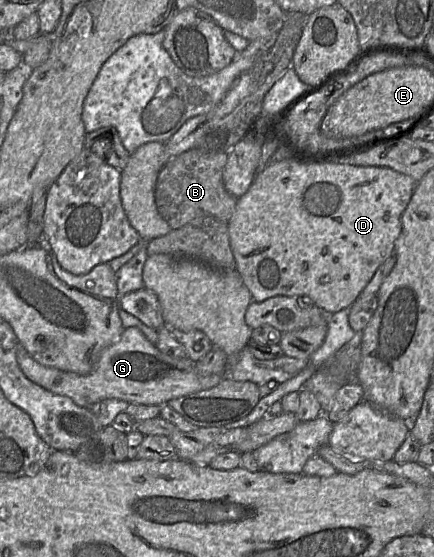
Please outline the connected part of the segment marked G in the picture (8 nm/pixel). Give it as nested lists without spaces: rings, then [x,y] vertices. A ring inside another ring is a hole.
[[[136,327],[125,328],[120,338],[99,354],[93,369],[86,375],[42,365],[20,343],[17,361],[28,379],[54,394],[71,398],[85,408],[106,399],[119,399],[129,404],[165,405],[172,399],[213,388],[227,377],[227,374],[201,376],[194,367],[195,362],[163,354]]]

